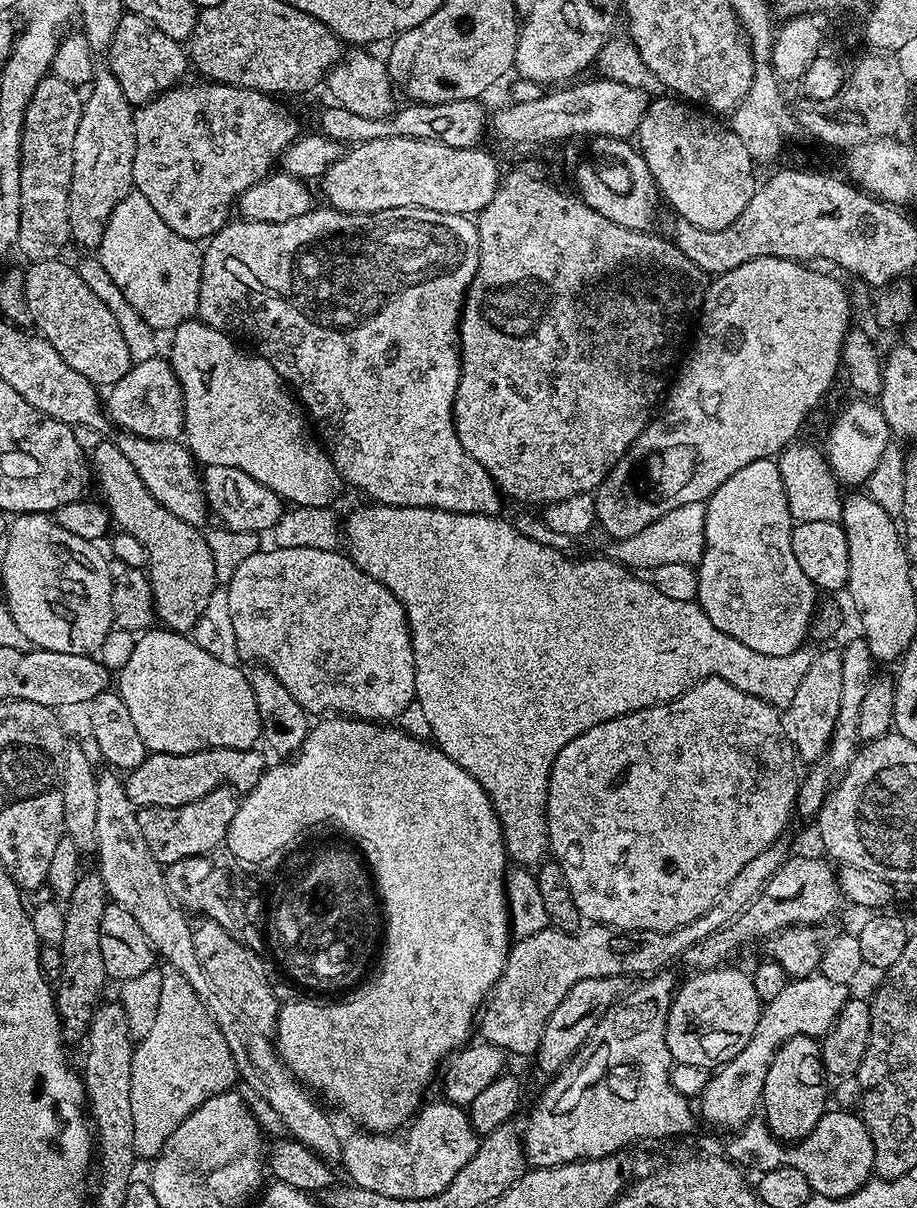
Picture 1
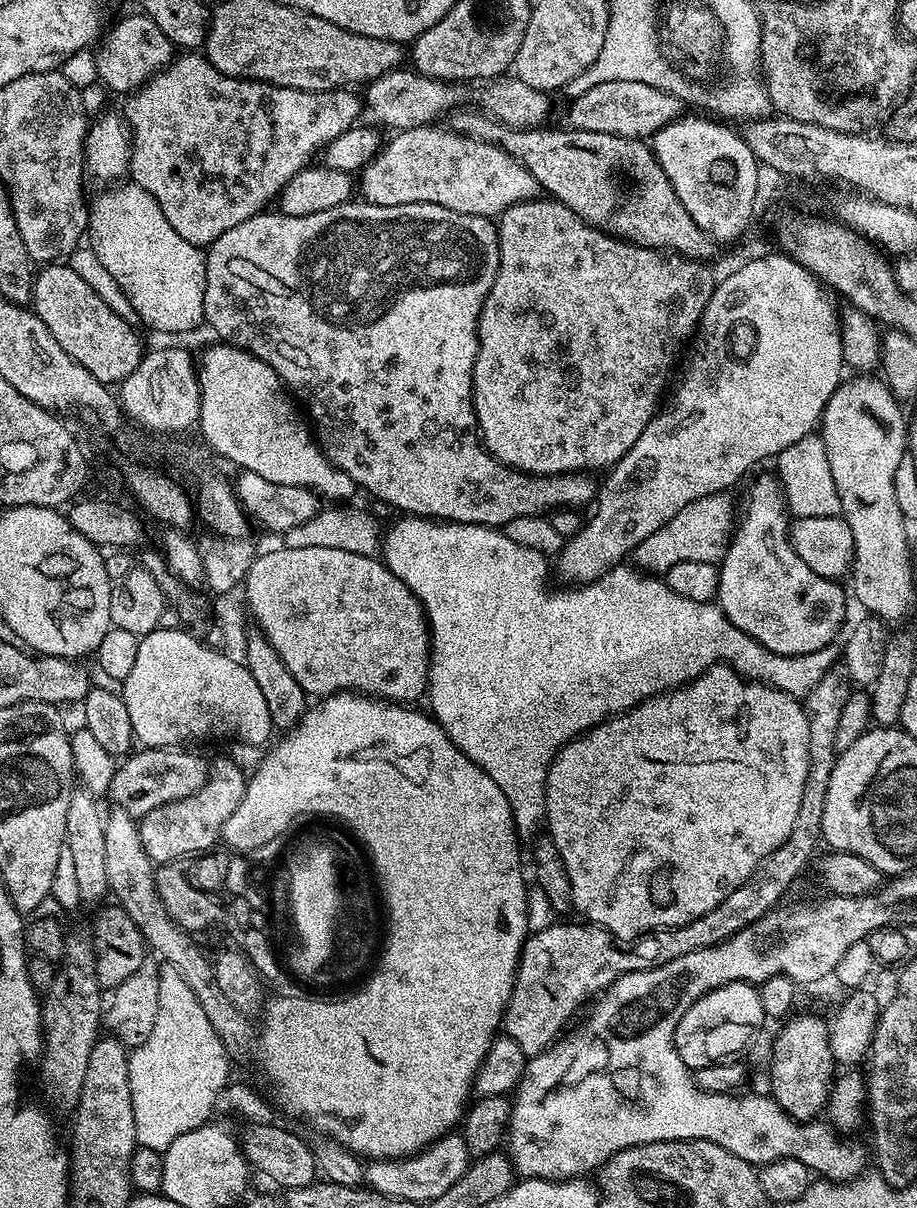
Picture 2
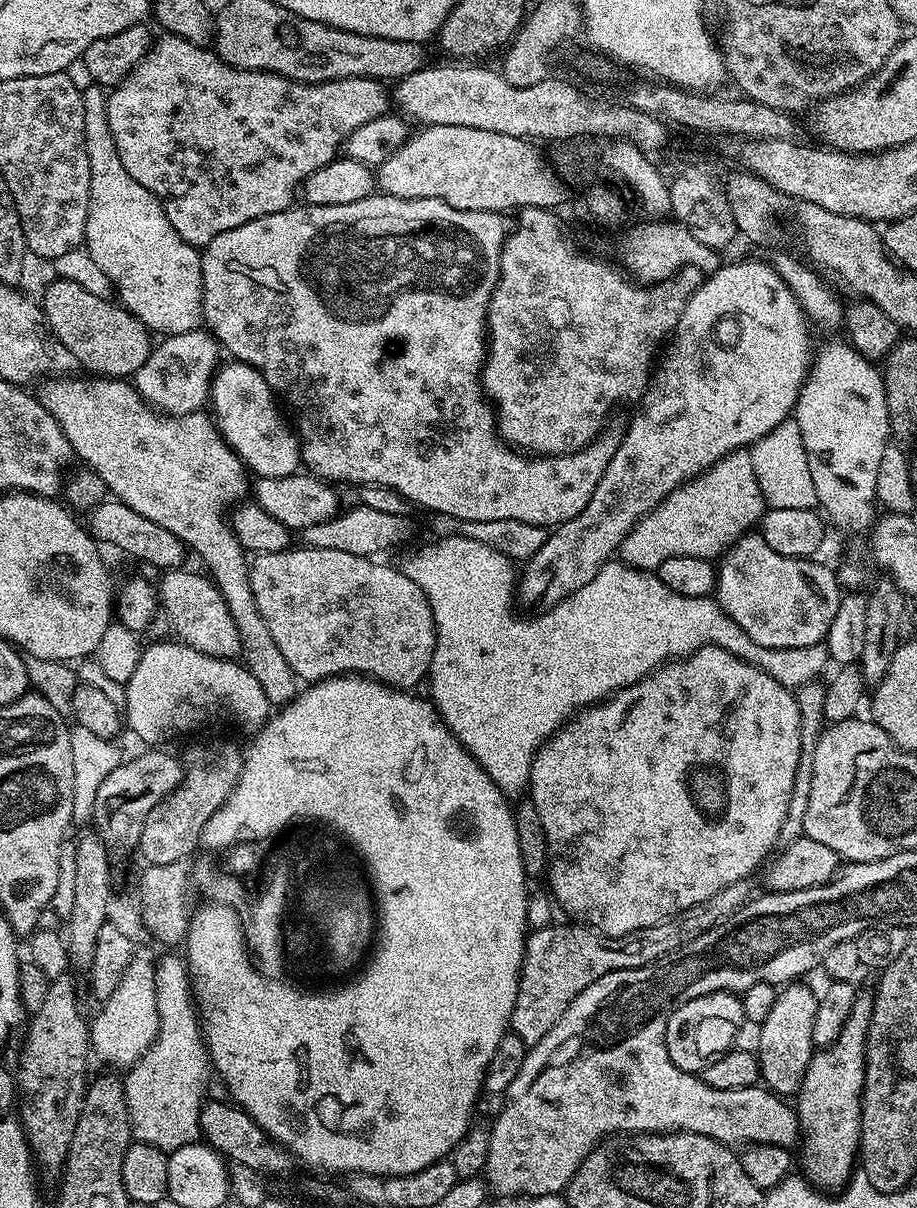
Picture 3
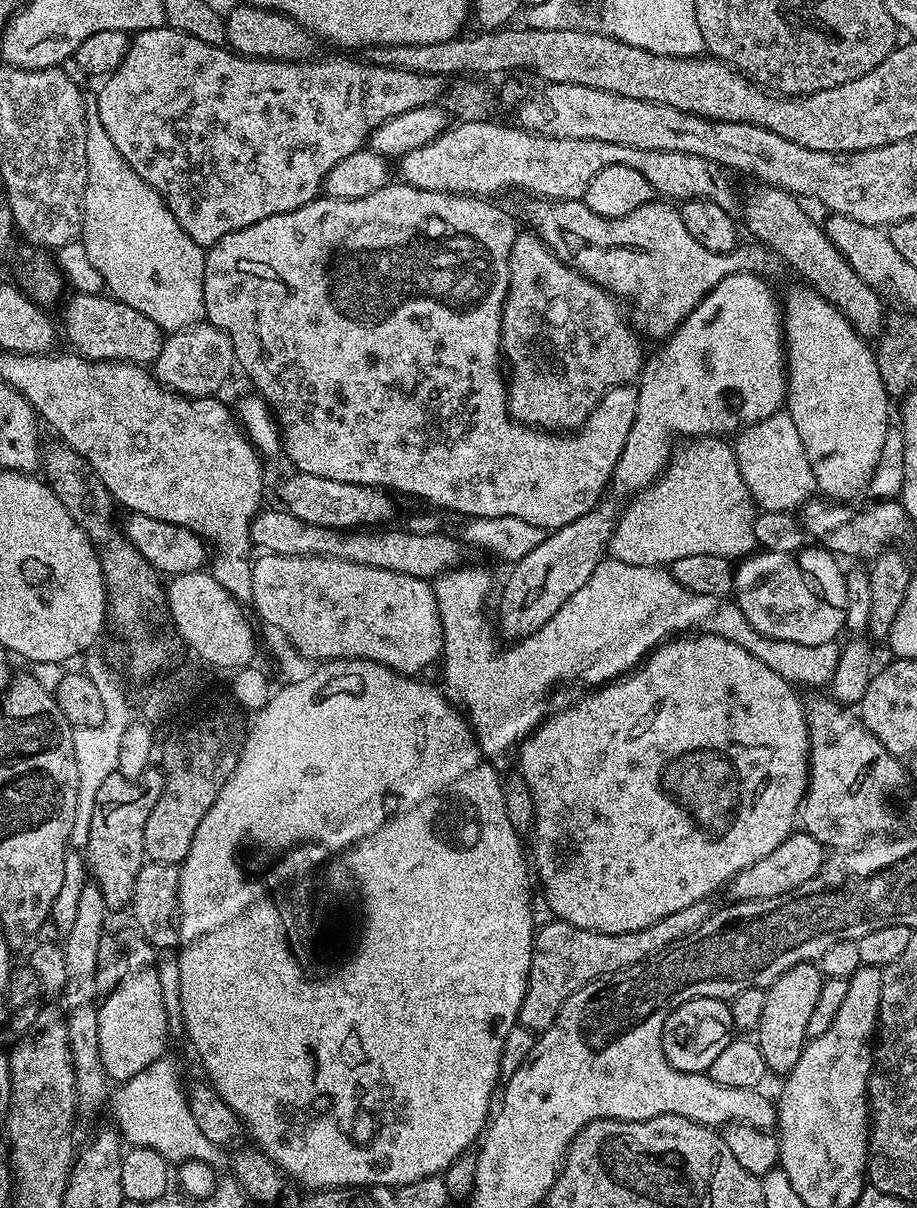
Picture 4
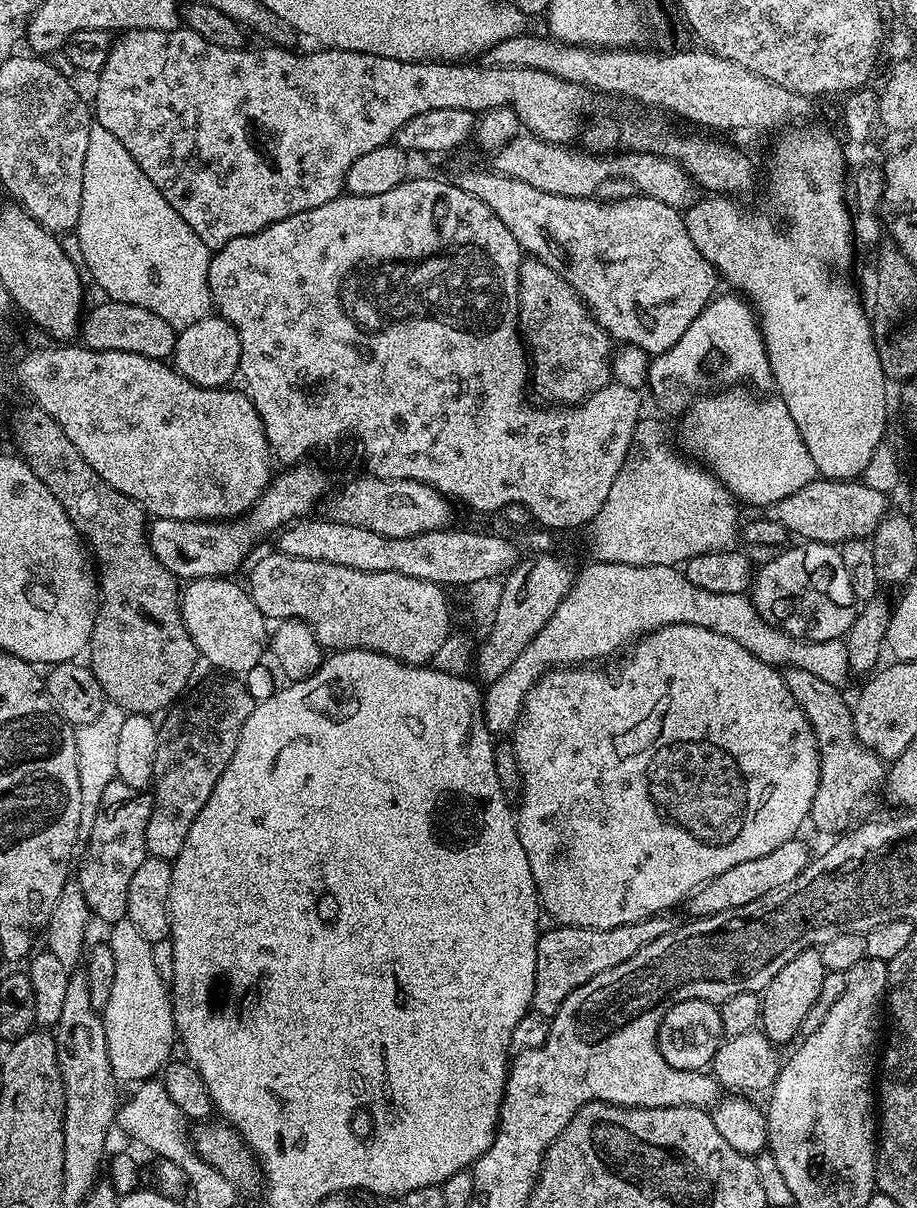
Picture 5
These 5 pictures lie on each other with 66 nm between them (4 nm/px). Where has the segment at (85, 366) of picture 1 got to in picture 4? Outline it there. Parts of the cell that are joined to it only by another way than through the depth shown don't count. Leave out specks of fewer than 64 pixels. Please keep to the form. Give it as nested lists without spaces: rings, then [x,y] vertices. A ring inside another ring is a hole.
[[[77,292],[69,295],[67,300],[68,305],[64,308],[64,332],[68,335],[69,342],[76,347],[73,349],[79,355],[85,356],[88,360],[118,360],[122,364],[141,366],[151,365],[158,358],[166,339],[165,333],[161,332],[157,324],[150,322],[150,318],[146,318],[146,314],[134,310],[134,306],[126,306],[126,302],[113,300],[107,294],[91,296]]]

